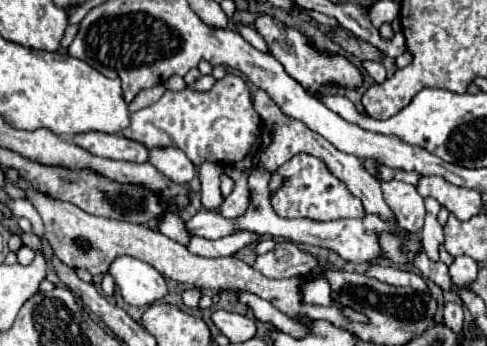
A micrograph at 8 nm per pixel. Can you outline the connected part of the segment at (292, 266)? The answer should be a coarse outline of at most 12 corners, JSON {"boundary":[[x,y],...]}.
{"boundary":[[293,242],[257,256],[253,268],[267,278],[293,278],[317,260]]}

